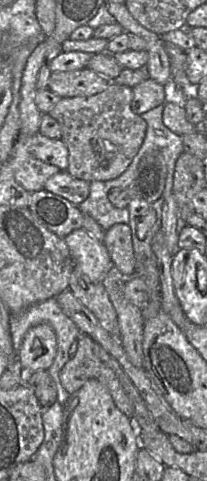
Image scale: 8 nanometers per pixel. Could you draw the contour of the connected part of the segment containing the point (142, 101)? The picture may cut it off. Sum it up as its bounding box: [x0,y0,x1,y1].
[131,78,187,115]

